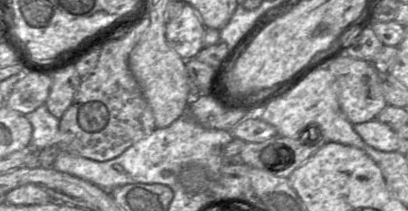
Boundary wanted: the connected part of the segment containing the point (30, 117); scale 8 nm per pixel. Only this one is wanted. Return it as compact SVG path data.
M46 104L24 116L32 126L30 147L40 151L52 145L53 139L58 133L59 119L49 112Z

